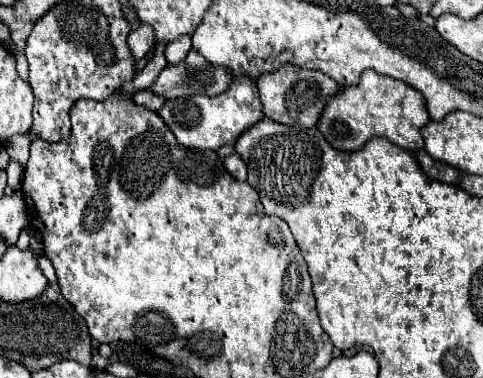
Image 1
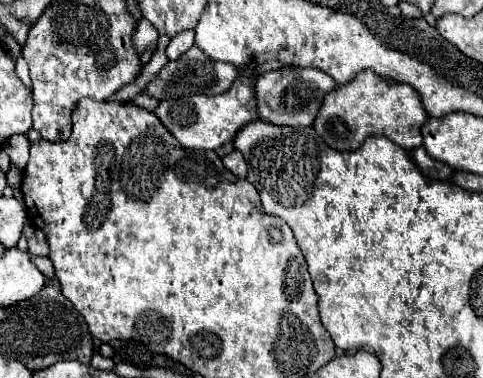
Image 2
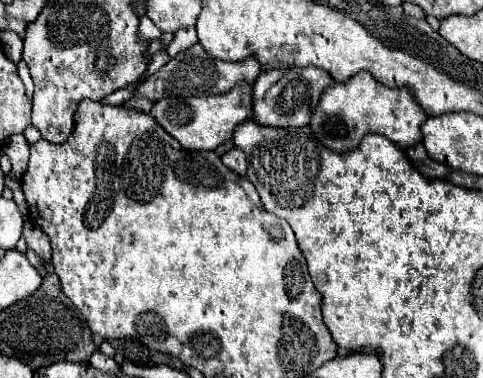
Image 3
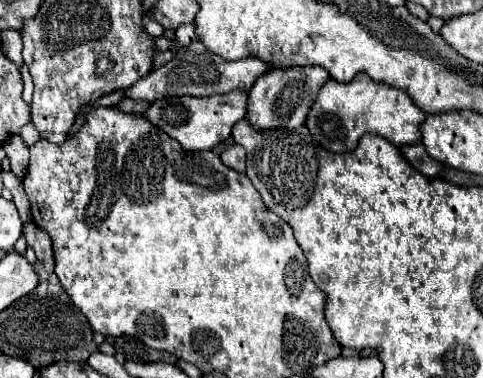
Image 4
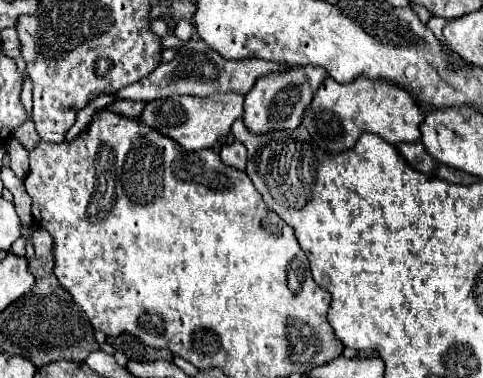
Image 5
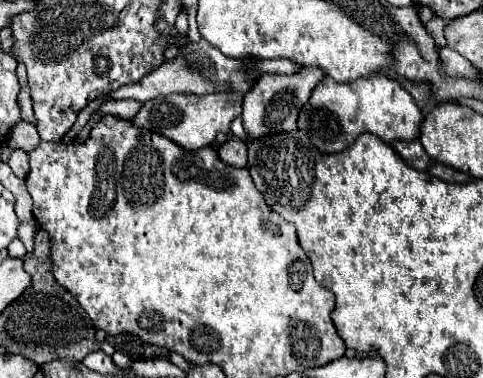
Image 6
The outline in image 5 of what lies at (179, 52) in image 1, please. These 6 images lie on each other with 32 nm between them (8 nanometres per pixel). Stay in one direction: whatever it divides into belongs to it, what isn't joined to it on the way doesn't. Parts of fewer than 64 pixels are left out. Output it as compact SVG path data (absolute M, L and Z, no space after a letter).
M180 18L180 20L176 22L174 34L176 34L182 42L188 42L188 40L190 40L190 36L192 36L192 26L190 26L190 22L188 22L188 20L184 20L184 18Z

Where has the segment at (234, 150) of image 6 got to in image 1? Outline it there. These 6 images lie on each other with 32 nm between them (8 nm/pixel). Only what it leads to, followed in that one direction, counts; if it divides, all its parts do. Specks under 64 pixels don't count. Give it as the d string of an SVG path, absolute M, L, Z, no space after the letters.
M238 152L226 156L224 158L224 166L232 172L232 176L236 176L236 180L246 180L246 164L242 162Z

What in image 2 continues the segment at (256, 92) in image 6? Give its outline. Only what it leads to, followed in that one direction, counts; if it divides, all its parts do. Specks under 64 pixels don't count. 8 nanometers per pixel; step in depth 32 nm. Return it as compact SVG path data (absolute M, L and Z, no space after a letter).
M280 68L272 72L264 72L256 78L254 92L258 102L258 118L268 124L278 126L312 126L316 112L322 104L326 92L330 92L336 82L318 68Z

